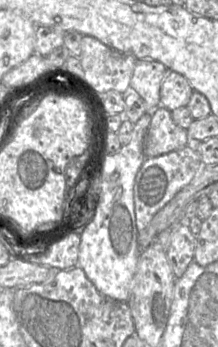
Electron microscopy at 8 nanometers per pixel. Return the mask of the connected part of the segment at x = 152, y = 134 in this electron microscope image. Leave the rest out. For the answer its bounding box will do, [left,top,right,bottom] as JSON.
[144,106,192,158]

